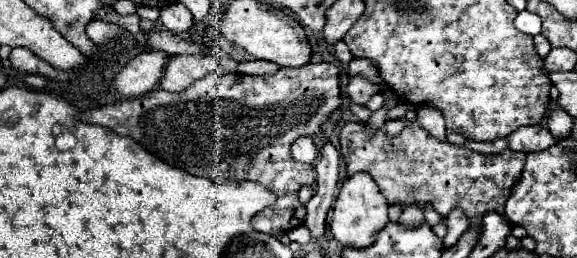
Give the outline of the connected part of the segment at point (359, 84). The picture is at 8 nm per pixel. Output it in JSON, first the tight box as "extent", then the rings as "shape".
{"extent":[346,75,378,105],"shape":[[[356,75],[356,77],[350,79],[350,83],[348,83],[348,87],[346,87],[346,93],[348,93],[348,97],[350,97],[354,103],[366,105],[366,101],[368,101],[374,93],[378,93],[378,85],[370,83],[366,77]]]}

